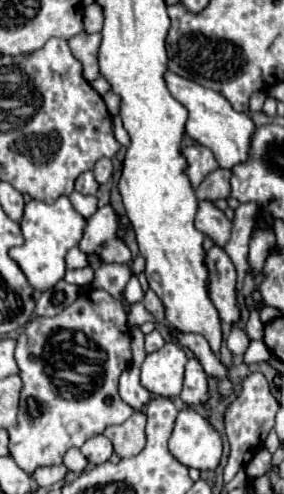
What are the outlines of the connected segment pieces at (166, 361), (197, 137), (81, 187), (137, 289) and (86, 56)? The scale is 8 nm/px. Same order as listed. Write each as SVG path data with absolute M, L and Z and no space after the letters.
M169 341L161 349L147 355L141 365L141 385L147 387L153 395L161 397L179 397L183 387L187 357L181 345Z
M167 71L165 79L167 79L169 91L173 93L173 97L179 103L183 103L183 107L189 111L185 133L193 141L209 147L213 151L219 167L233 169L233 165L239 165L241 161L249 159L249 141L251 141L251 137L255 133L255 123L251 121L249 115L237 113L221 93L217 93L213 89L205 89L195 81L183 79L183 77L179 77L179 75L171 73L171 71Z
M91 171L81 173L79 179L75 181L75 191L83 193L83 195L95 195L97 193L97 187L99 187L99 183L95 181L95 177L93 177Z
M131 277L131 281L127 283L127 287L125 287L125 299L129 303L135 303L135 301L143 299L143 291L141 291L141 285L139 285L137 277Z
M79 33L77 37L69 39L69 49L71 53L81 61L83 65L83 75L87 81L91 81L91 75L99 75L99 65L97 65L97 49L101 43L101 35L87 35Z

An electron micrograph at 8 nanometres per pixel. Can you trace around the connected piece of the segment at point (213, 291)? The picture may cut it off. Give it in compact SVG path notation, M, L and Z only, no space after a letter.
M213 245L207 251L207 267L211 273L209 281L209 297L219 311L221 321L229 325L237 325L241 321L241 311L237 305L237 291L235 291L235 265L231 263L229 255L223 247Z

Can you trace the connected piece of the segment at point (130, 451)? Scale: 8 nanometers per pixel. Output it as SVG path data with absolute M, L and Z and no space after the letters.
M135 411L123 425L107 427L105 437L113 443L113 451L119 457L133 457L145 447L145 413Z

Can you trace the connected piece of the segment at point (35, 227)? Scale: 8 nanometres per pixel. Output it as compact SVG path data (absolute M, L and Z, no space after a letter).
M59 197L51 205L31 199L25 205L25 213L21 219L21 231L23 231L25 243L21 247L13 247L9 251L9 255L19 263L21 271L27 275L33 289L45 291L63 279L65 253L79 243L83 227L85 227L85 219L81 213L75 211L69 197Z

